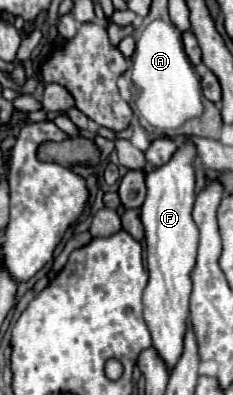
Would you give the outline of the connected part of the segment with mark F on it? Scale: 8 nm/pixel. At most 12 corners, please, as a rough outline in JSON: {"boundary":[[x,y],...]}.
{"boundary":[[196,145],[146,171],[144,319],[172,369],[184,347],[198,227]]}

